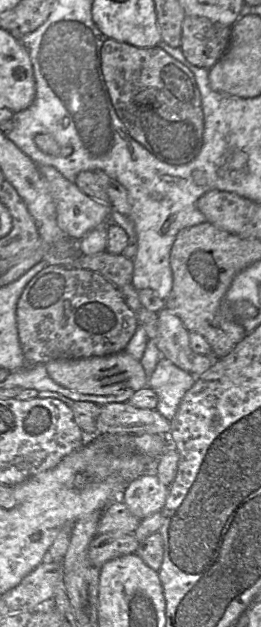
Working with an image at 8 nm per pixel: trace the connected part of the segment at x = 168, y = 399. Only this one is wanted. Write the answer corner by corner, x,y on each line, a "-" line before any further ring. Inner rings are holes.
161,357
148,378
148,386
158,396
156,410
170,421
175,416
184,395
195,383
195,379
192,374

